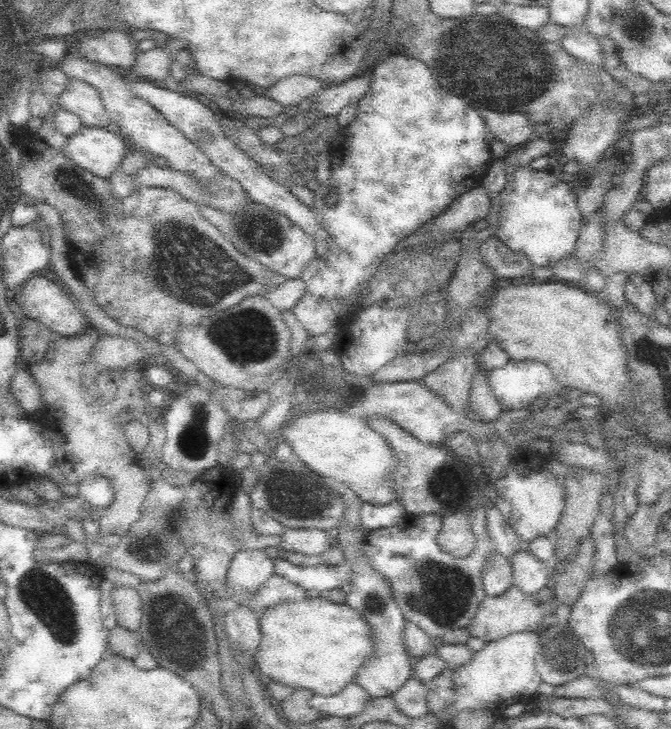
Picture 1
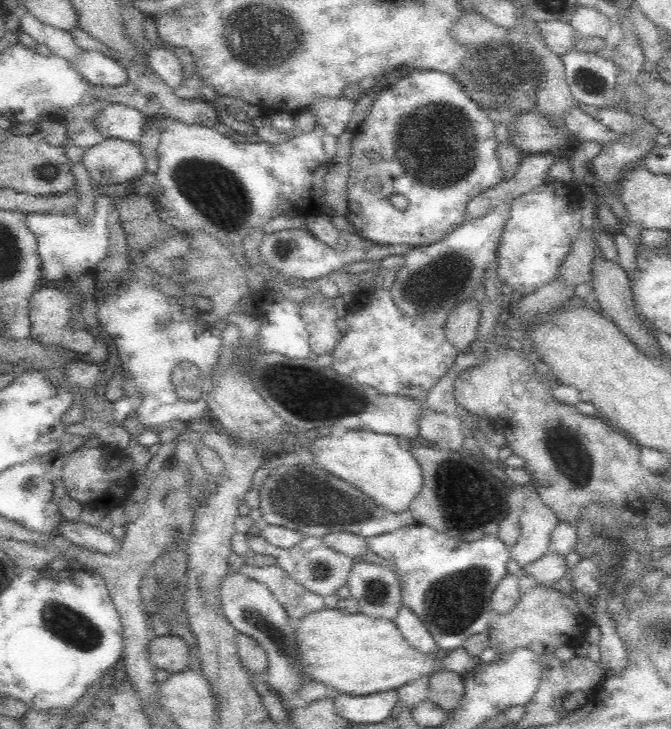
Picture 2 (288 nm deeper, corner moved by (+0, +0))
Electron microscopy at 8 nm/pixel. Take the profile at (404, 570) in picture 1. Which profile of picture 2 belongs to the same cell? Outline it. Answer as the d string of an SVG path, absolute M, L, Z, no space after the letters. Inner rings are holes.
M410 524L406 528L398 528L396 532L382 534L368 540L368 550L386 562L396 572L400 586L402 586L402 602L404 608L400 610L398 618L394 620L398 630L404 634L406 644L420 650L422 654L436 656L436 652L454 652L474 634L484 634L492 624L492 594L498 588L500 580L508 574L510 550L498 536L484 536L482 540L464 542L446 534L438 534L426 524Z

